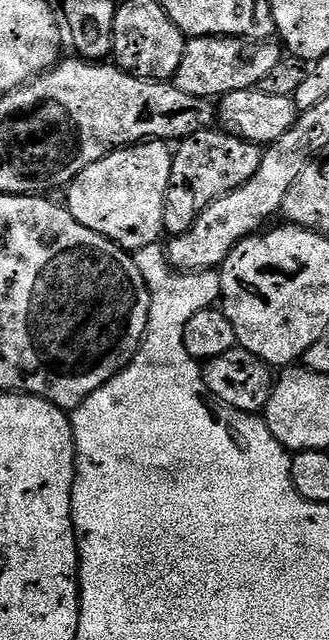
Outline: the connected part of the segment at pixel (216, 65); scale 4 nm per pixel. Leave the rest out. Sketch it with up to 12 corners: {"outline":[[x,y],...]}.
{"outline":[[193,37],[174,84],[219,99],[254,89],[282,59],[276,45]]}

